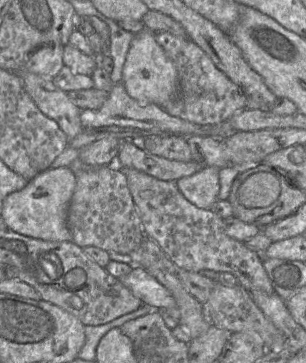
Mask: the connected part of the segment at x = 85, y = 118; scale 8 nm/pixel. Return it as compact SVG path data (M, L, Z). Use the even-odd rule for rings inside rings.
M122 82L113 84L106 102L98 109L84 109L80 120L85 129L107 126L132 127L143 130L159 130L164 133L189 137L204 135L203 130L209 127L199 125L170 115L164 108L154 103L140 103L128 95Z

